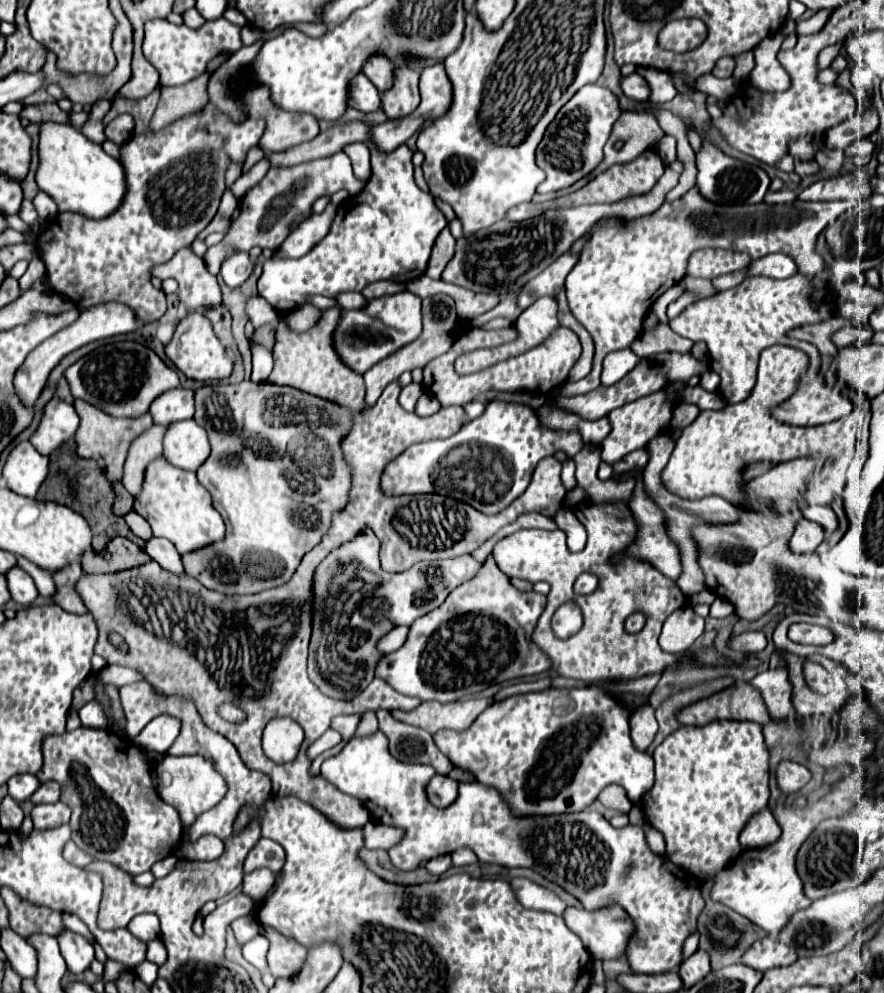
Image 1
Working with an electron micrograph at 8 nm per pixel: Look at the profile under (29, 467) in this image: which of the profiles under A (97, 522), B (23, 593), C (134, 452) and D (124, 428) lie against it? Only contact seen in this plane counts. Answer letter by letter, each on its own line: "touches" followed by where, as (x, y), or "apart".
A: touches (46, 476)
B: apart
C: apart
D: apart

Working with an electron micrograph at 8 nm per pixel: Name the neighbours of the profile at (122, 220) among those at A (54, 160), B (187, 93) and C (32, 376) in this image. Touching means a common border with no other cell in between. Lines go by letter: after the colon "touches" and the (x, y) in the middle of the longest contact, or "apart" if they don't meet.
A: touches (109, 213)
B: touches (178, 118)
C: touches (120, 303)

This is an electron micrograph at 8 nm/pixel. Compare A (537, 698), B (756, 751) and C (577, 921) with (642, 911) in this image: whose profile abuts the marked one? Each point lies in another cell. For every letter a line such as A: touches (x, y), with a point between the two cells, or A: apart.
A: touches (511, 809)
B: touches (682, 867)
C: touches (625, 914)

